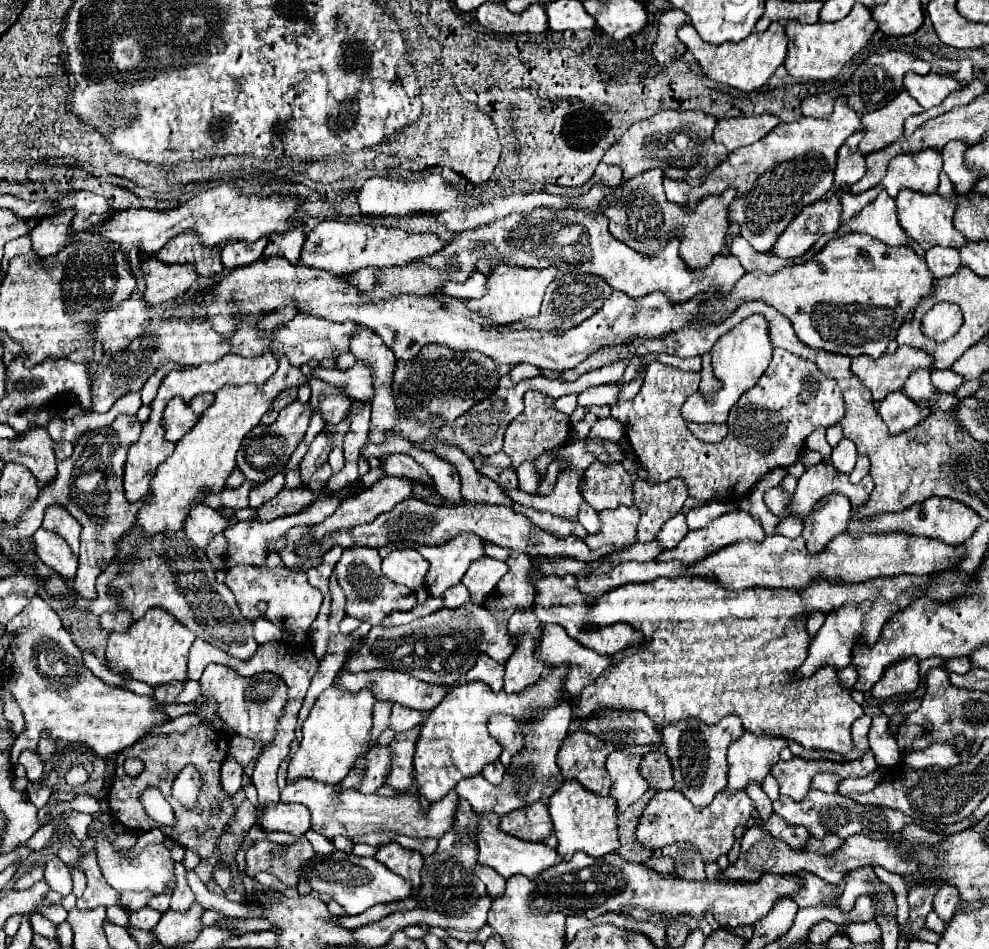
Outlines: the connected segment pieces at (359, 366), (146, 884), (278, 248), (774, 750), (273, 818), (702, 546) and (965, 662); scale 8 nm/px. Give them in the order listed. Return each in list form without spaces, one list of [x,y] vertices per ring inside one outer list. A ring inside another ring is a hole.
[[[356,361],[356,365],[350,367],[348,371],[338,371],[338,369],[326,371],[322,367],[318,369],[314,367],[312,373],[318,379],[346,387],[346,393],[352,393],[352,397],[358,401],[370,401],[374,397],[374,369],[366,361]]]
[[[88,831],[88,837],[92,837],[92,839],[98,841],[96,851],[98,851],[98,863],[100,863],[102,875],[106,877],[106,881],[116,891],[144,891],[144,889],[150,889],[152,893],[160,895],[166,889],[168,883],[172,887],[176,887],[174,875],[172,875],[172,863],[174,861],[170,857],[170,851],[164,845],[150,845],[140,855],[136,855],[132,859],[126,859],[124,853],[116,853],[114,851],[112,843],[100,831]]]
[[[290,227],[286,233],[272,233],[268,237],[268,245],[264,249],[264,259],[270,257],[286,257],[290,263],[298,263],[300,249],[304,245],[306,237],[298,227]]]
[[[744,731],[728,749],[728,789],[744,789],[750,781],[762,783],[772,765],[780,759],[780,751],[788,741],[776,735],[756,735]]]
[[[300,803],[266,805],[260,823],[266,831],[286,831],[296,837],[304,835],[312,827],[310,811]]]
[[[736,509],[730,511],[728,515],[720,515],[718,519],[714,519],[708,527],[698,529],[698,531],[688,531],[688,535],[684,537],[684,541],[680,541],[680,545],[676,545],[670,551],[662,551],[656,561],[682,561],[682,565],[694,565],[698,561],[702,561],[702,557],[708,557],[710,553],[716,553],[718,549],[736,543],[736,541],[744,541],[744,539],[752,539],[752,541],[762,541],[764,539],[764,531],[760,521],[754,521],[748,513]]]
[[[956,657],[956,659],[950,659],[946,661],[946,669],[948,671],[954,671],[954,673],[968,673],[972,669],[972,663],[968,657]]]

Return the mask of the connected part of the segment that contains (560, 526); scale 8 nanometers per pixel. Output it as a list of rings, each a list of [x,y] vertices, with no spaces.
[[[514,505],[514,509],[518,509],[518,513],[526,515],[534,525],[542,527],[544,531],[552,533],[554,537],[558,539],[566,539],[566,537],[578,537],[578,539],[586,539],[588,533],[586,529],[580,525],[580,523],[570,523],[562,517],[556,517],[552,513],[538,513],[534,509],[526,509],[526,507],[520,507],[520,505]]]

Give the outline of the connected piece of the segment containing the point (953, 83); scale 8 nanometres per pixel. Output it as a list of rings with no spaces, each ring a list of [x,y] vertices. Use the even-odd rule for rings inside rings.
[[[908,73],[904,77],[904,89],[924,109],[930,109],[934,105],[940,105],[948,93],[952,93],[954,89],[960,89],[960,83],[956,79],[952,79],[952,77],[936,75],[936,73],[928,73],[928,75]]]

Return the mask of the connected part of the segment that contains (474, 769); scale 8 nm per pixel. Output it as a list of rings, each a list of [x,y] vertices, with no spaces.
[[[566,667],[548,671],[534,687],[526,693],[508,695],[504,691],[494,693],[488,685],[482,683],[460,683],[456,685],[426,717],[420,737],[414,751],[414,779],[418,783],[418,793],[428,801],[442,799],[460,779],[478,775],[488,763],[496,761],[502,753],[502,747],[486,731],[486,721],[492,713],[510,715],[516,721],[542,717],[544,709],[552,707],[562,699],[564,693]]]

